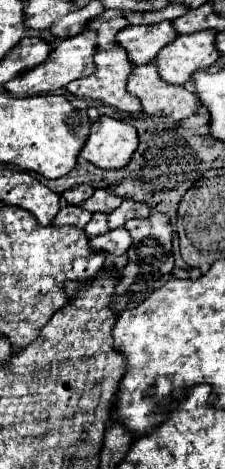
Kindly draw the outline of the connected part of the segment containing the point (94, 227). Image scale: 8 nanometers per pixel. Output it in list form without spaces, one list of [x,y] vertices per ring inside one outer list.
[[[102,212],[92,214],[92,220],[90,220],[88,226],[84,228],[84,234],[86,234],[88,238],[94,238],[94,236],[100,236],[100,234],[108,232],[106,222],[108,222],[108,214],[102,214]]]

